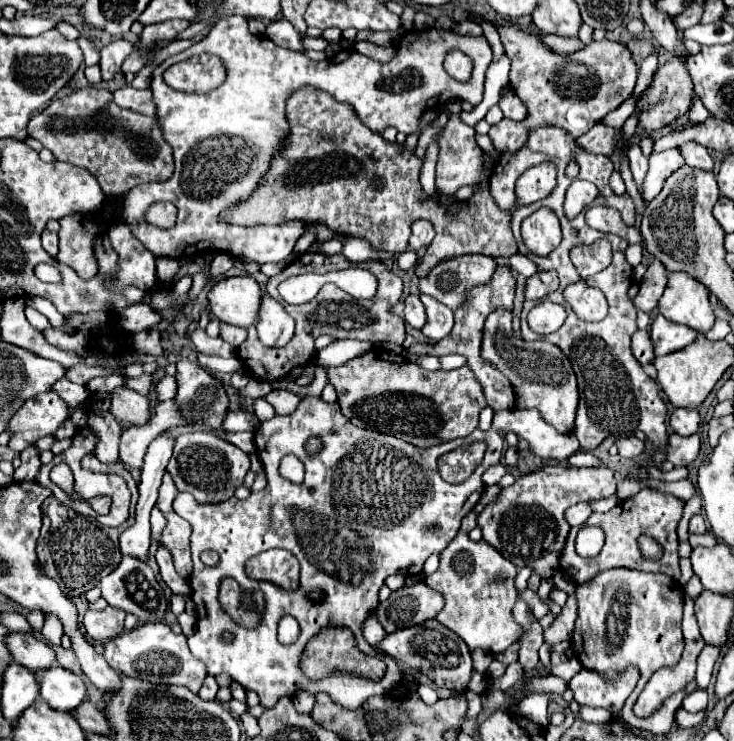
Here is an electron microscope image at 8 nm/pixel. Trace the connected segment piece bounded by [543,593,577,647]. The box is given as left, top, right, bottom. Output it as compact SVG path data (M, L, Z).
M573 593L573 595L569 595L569 609L565 607L563 613L551 623L551 627L543 631L545 643L549 647L553 647L557 643L567 641L571 637L571 633L573 633L575 619L577 619L577 599L575 599L575 593Z

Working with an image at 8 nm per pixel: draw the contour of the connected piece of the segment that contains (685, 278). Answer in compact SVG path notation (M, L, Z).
M669 273L659 311L665 319L693 327L699 333L709 331L715 321L707 287L687 273Z

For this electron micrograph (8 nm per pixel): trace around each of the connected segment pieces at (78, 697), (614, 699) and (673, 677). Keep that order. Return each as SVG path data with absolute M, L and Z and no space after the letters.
M63 667L31 671L41 681L41 699L57 711L73 711L85 699L85 685L79 675Z
M584 667L569 681L569 688L580 706L604 708L616 715L637 683L637 669L629 667L619 681L605 683L603 676Z
M685 595L685 605L683 605L683 639L685 639L685 649L681 655L681 661L673 667L663 667L657 673L653 673L653 677L649 679L649 683L645 685L641 697L635 703L635 715L643 717L643 715L653 715L655 711L661 709L661 705L665 703L667 697L671 697L673 693L685 689L685 685L689 685L691 681L695 681L695 667L697 667L697 655L701 653L705 641L701 641L701 633L697 627L697 619L695 619L695 611L693 611L693 599L689 595Z

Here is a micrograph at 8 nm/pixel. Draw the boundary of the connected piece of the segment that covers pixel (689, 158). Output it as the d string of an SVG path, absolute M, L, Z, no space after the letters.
M689 141L685 145L679 145L679 151L681 151L687 165L699 167L699 169L705 169L705 171L713 169L713 159L711 159L709 151L703 145L699 145L697 141Z

